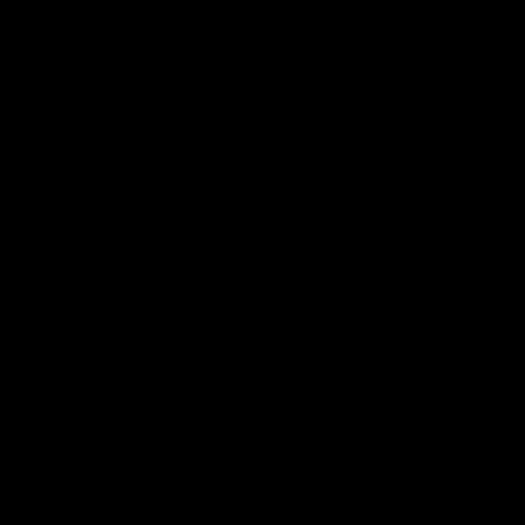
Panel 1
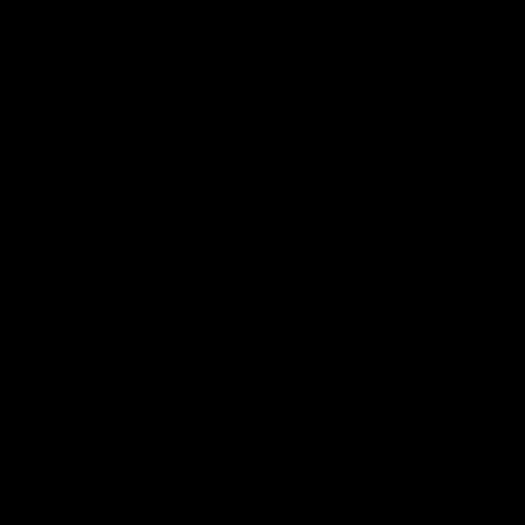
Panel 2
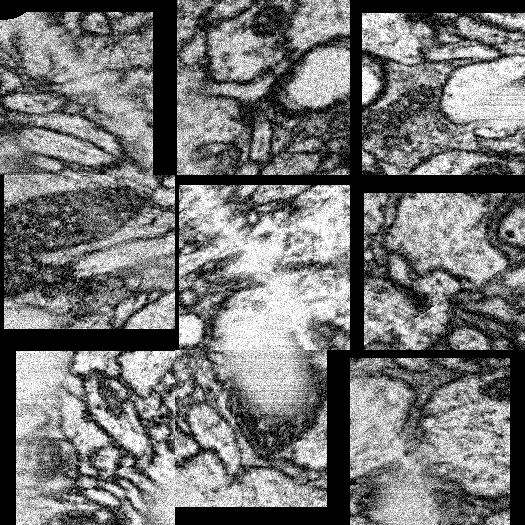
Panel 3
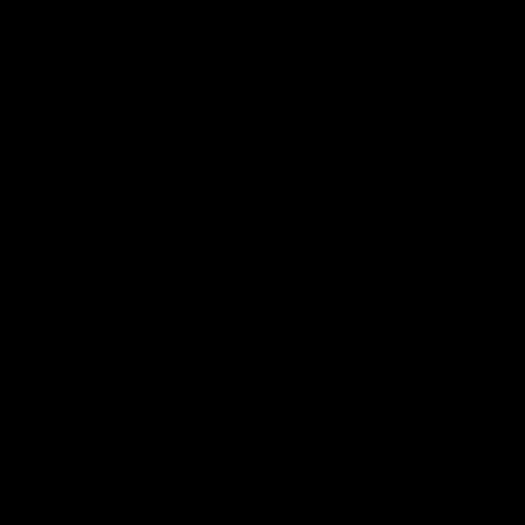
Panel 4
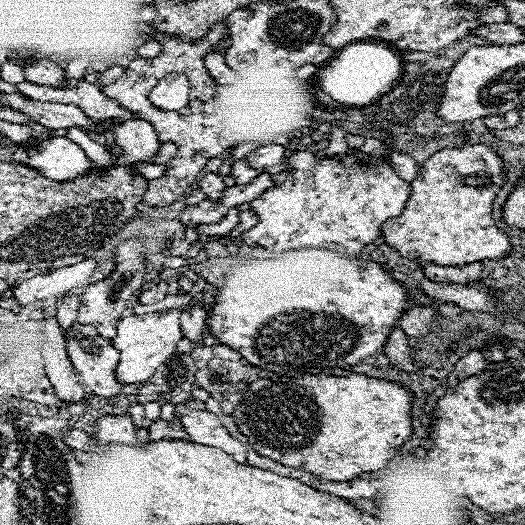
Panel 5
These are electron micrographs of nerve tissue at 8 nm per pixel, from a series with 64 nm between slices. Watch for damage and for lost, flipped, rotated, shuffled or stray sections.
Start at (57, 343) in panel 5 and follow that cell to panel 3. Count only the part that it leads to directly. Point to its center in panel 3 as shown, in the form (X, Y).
(85, 433)

